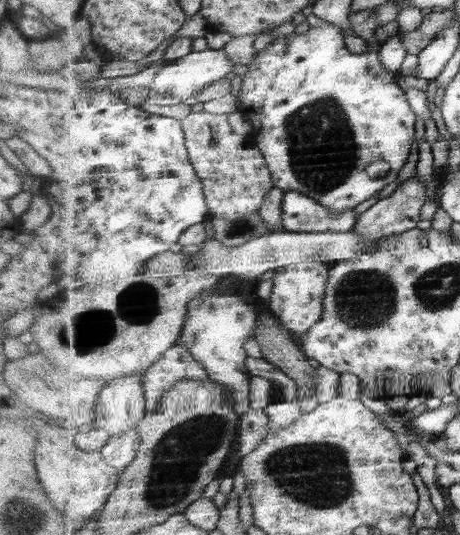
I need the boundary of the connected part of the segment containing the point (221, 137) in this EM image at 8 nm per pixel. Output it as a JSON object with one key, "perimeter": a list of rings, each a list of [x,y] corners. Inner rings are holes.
{"perimeter":[[[201,110],[181,120],[189,158],[197,176],[202,180],[206,201],[212,218],[238,220],[251,212],[259,212],[263,199],[275,188],[265,157],[251,134],[236,135],[229,125],[229,114],[214,115]]]}

